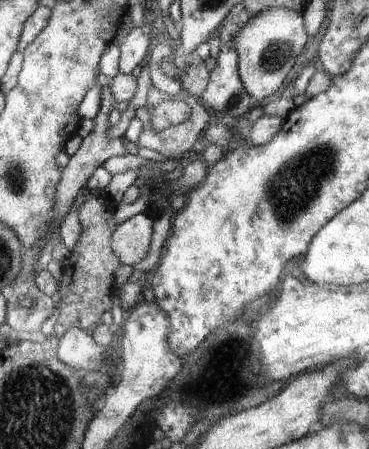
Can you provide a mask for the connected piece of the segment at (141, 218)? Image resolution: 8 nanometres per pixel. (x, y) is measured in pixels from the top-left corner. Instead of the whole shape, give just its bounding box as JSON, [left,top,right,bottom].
[111,213,154,265]

